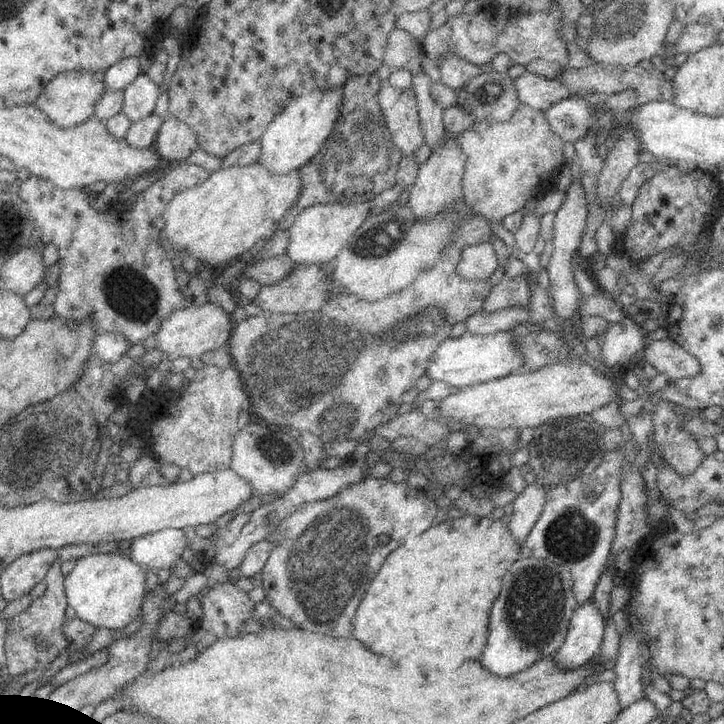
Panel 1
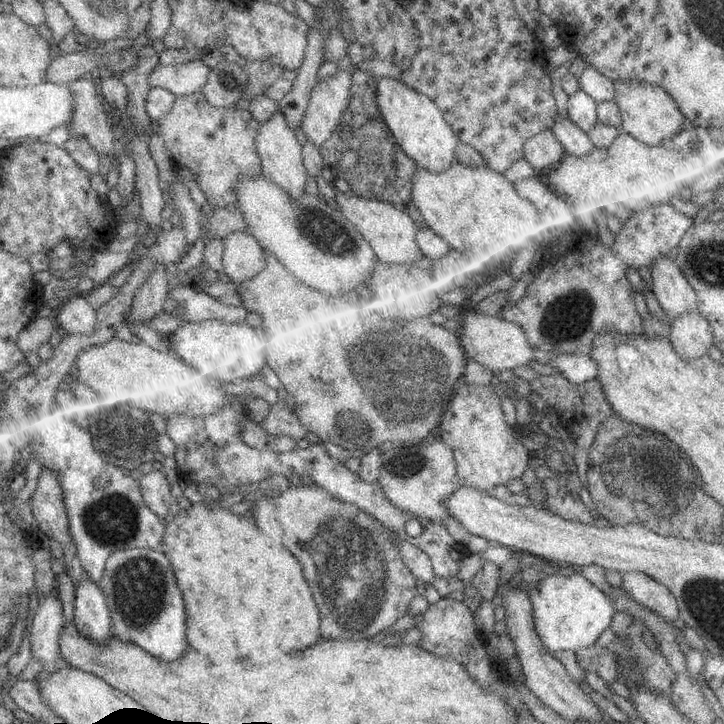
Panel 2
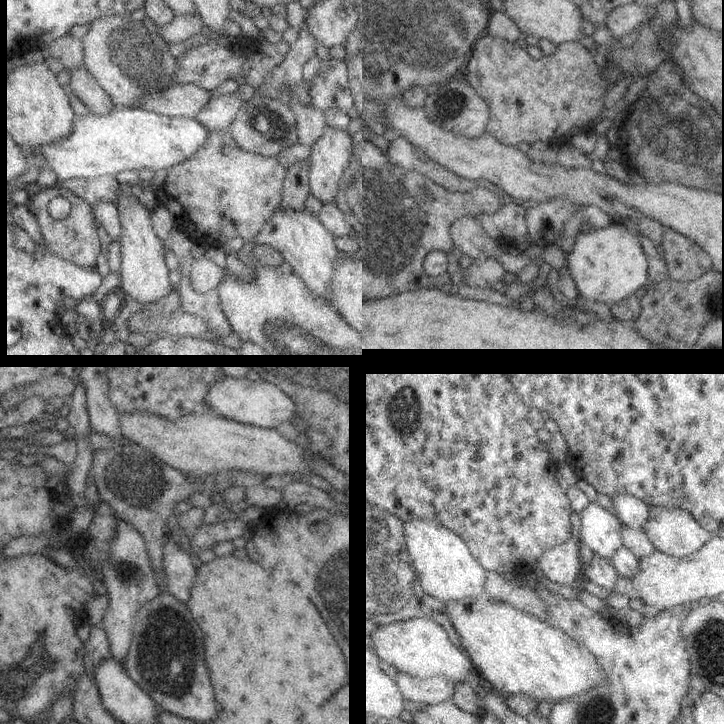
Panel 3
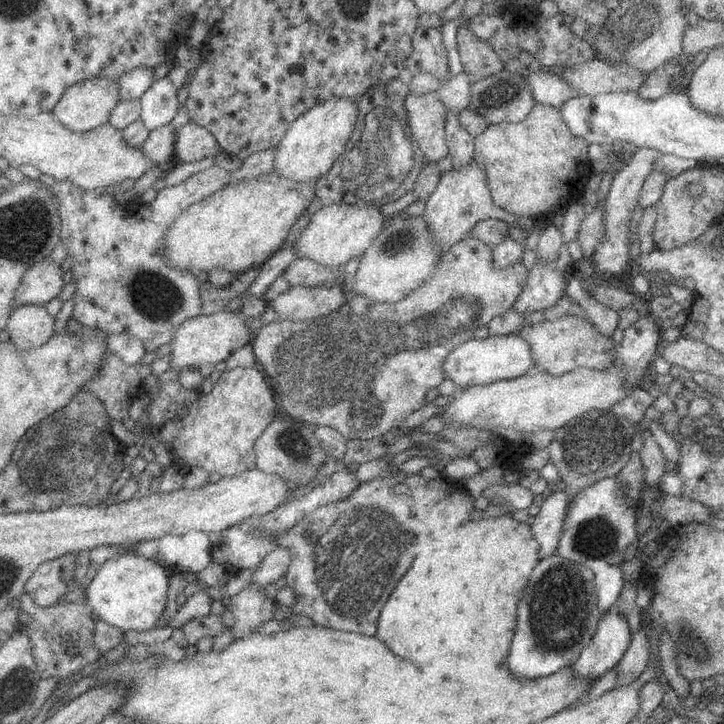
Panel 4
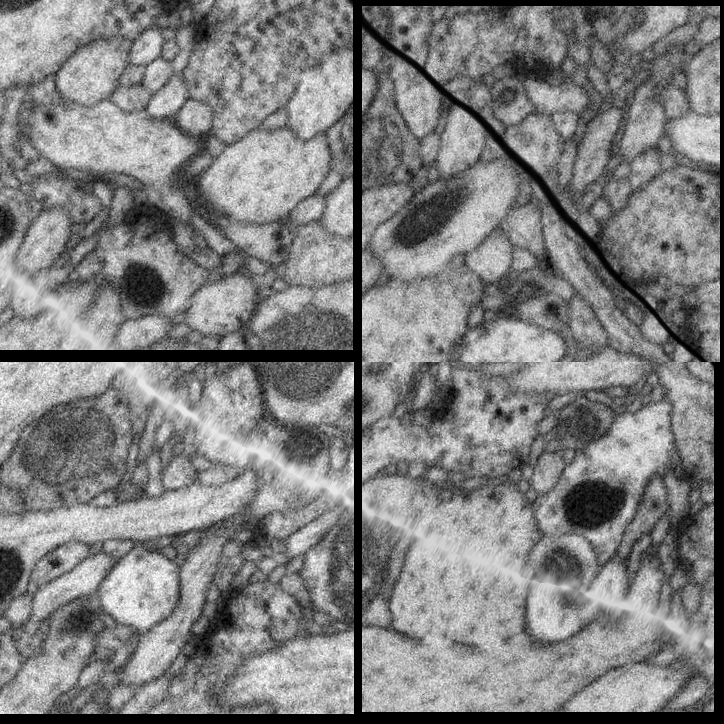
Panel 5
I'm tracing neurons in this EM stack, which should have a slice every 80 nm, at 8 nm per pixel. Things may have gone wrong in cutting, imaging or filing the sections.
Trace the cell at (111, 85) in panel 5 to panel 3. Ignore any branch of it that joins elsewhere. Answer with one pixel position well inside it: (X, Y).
(669, 531)

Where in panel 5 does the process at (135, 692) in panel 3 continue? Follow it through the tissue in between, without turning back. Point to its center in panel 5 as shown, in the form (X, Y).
(609, 589)

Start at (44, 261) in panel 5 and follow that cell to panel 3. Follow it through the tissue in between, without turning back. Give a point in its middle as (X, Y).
(709, 714)

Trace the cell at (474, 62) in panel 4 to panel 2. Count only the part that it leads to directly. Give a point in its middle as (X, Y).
(261, 74)

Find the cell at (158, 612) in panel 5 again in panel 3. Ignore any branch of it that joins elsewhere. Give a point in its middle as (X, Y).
(606, 265)

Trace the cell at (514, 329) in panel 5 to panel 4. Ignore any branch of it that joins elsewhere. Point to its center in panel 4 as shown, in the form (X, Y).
(479, 362)

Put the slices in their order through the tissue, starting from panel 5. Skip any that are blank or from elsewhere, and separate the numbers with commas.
5, 2, 1, 4, 3

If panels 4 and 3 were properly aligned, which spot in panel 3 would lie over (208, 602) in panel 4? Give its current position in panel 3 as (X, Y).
(523, 271)

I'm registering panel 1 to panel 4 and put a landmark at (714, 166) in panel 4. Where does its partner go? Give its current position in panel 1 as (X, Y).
(689, 170)

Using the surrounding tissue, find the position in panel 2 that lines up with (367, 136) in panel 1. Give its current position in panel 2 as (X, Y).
(357, 135)

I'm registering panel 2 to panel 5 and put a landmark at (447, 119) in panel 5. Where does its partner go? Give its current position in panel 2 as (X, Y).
(292, 119)

